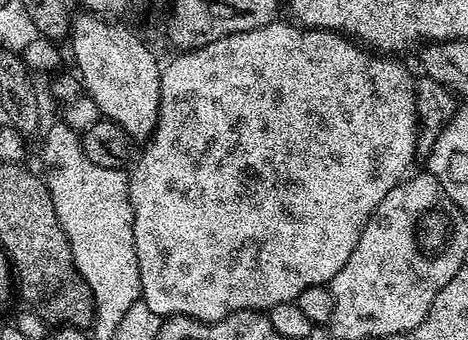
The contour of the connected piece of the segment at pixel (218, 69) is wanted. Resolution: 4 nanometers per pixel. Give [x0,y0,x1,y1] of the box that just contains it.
[128,21,418,323]

